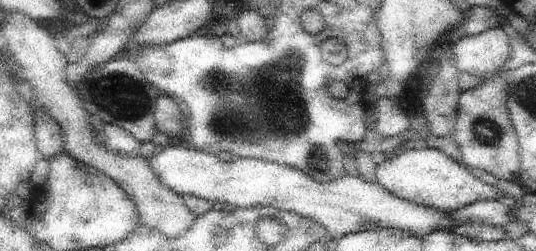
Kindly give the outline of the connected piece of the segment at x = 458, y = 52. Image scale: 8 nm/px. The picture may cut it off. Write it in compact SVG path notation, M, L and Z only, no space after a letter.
M502 25L479 35L460 34L452 49L454 64L459 72L495 76L507 69L511 57L511 43Z

